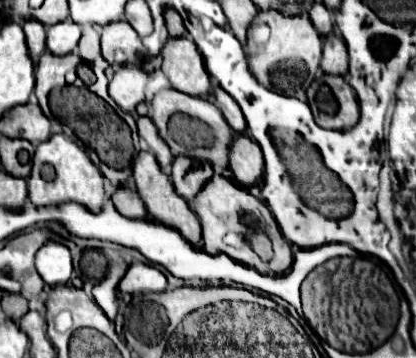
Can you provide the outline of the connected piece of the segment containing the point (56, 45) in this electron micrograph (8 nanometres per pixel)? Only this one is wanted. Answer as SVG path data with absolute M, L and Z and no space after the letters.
M63 21L57 25L47 27L47 49L53 55L69 55L75 51L81 37L79 25L73 25L73 21Z

